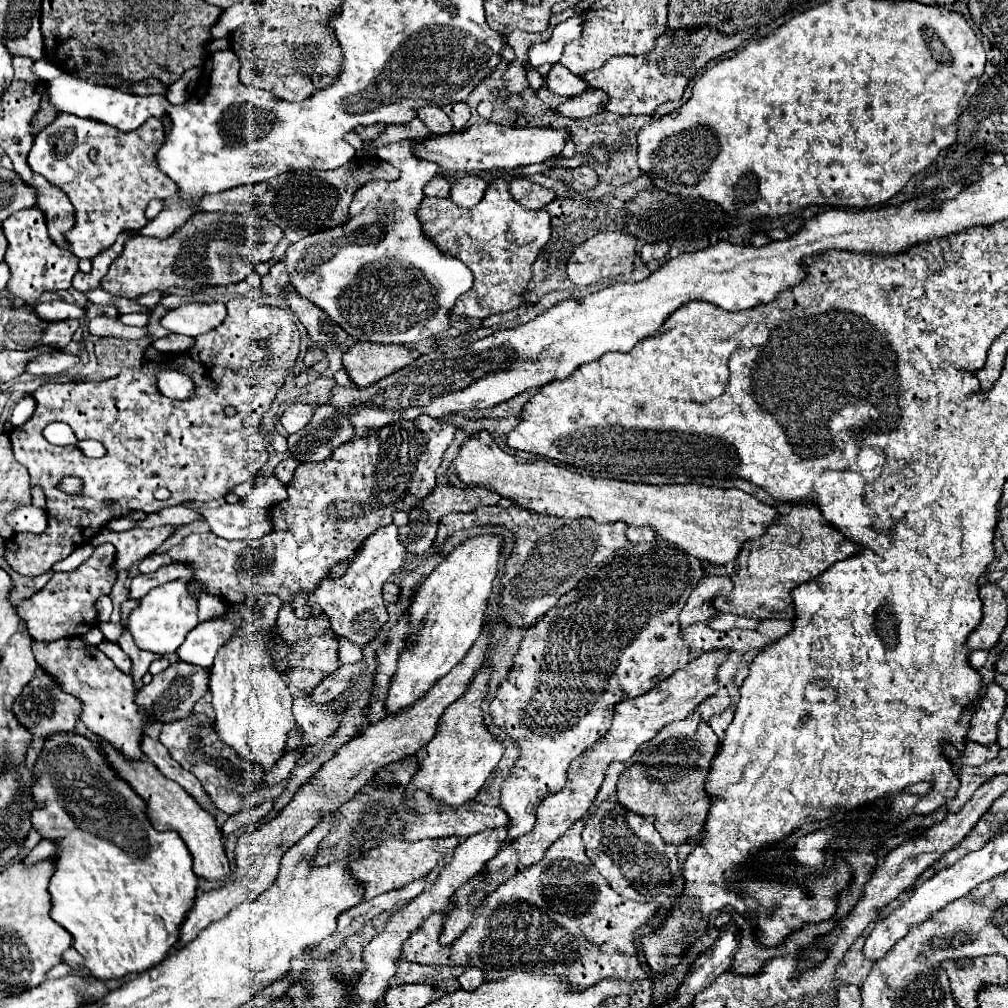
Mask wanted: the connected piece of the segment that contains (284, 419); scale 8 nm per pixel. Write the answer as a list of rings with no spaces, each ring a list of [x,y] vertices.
[[[289,404],[281,416],[281,424],[287,430],[287,434],[293,434],[293,432],[299,432],[301,428],[305,428],[305,424],[311,420],[311,416],[313,416],[313,406]]]

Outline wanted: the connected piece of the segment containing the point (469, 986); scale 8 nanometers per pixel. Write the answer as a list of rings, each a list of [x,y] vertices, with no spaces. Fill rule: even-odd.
[[[467,968],[457,980],[459,980],[463,990],[473,990],[473,988],[477,988],[485,980],[485,976],[483,976],[481,968]]]

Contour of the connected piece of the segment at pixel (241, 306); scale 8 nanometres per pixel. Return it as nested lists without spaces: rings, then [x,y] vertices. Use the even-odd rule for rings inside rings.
[[[235,298],[235,300],[227,302],[227,308],[229,308],[229,312],[227,312],[227,318],[223,320],[223,324],[221,324],[219,328],[215,328],[215,330],[209,330],[207,334],[201,334],[191,350],[187,350],[185,354],[173,354],[169,362],[161,362],[161,364],[155,362],[157,366],[163,366],[163,368],[181,370],[181,372],[189,374],[189,376],[195,380],[197,392],[195,392],[195,396],[193,396],[191,400],[169,400],[169,398],[165,398],[165,396],[157,390],[155,374],[153,374],[151,370],[125,370],[125,372],[121,372],[119,376],[115,376],[115,378],[111,378],[111,380],[105,380],[105,382],[71,382],[71,384],[55,384],[55,382],[49,382],[49,384],[39,386],[39,388],[33,392],[33,398],[35,398],[35,402],[37,402],[37,410],[35,410],[33,418],[31,418],[27,424],[23,424],[23,426],[13,428],[11,434],[9,434],[9,438],[11,438],[11,444],[13,444],[13,456],[15,456],[15,460],[17,460],[19,464],[27,466],[29,476],[31,476],[31,484],[33,484],[33,486],[39,486],[39,488],[45,492],[45,498],[47,498],[47,514],[49,514],[51,518],[49,518],[49,526],[47,526],[47,530],[45,530],[43,534],[17,534],[17,536],[15,536],[15,542],[19,544],[21,550],[17,550],[17,552],[7,552],[7,554],[5,554],[9,566],[11,566],[15,572],[19,572],[19,574],[23,574],[23,576],[29,576],[29,578],[35,578],[35,576],[39,576],[39,574],[45,574],[47,570],[51,570],[51,566],[53,566],[55,562],[67,558],[77,546],[89,542],[89,540],[101,530],[101,526],[103,526],[107,520],[125,516],[129,510],[143,510],[143,512],[151,514],[151,512],[159,512],[159,510],[163,510],[163,508],[177,506],[177,504],[189,502],[189,500],[197,500],[197,502],[217,500],[217,498],[229,494],[229,490],[231,490],[233,486],[247,482],[251,476],[255,476],[255,474],[265,466],[269,454],[267,454],[267,446],[265,446],[265,440],[263,440],[263,434],[261,434],[259,420],[261,420],[261,416],[269,410],[269,406],[271,406],[275,394],[281,390],[281,386],[283,386],[283,382],[285,382],[287,368],[293,366],[293,362],[295,362],[297,354],[299,354],[299,330],[297,330],[297,326],[295,326],[295,322],[291,320],[289,312],[283,310],[283,308],[277,308],[277,306],[259,306],[259,304],[253,302],[253,300]],[[259,340],[269,340],[269,352],[271,352],[271,360],[269,360],[267,368],[263,368],[263,370],[255,370],[255,368],[263,366],[263,348],[259,348],[259,344],[257,344]],[[227,406],[233,406],[233,408],[237,410],[237,414],[235,414],[235,416],[225,416],[225,408],[227,408]],[[49,422],[67,422],[67,424],[73,428],[77,440],[95,438],[95,440],[99,440],[99,442],[107,448],[107,454],[101,456],[101,458],[89,458],[89,456],[85,456],[77,446],[65,446],[65,448],[61,448],[61,446],[49,444],[49,442],[43,438],[43,428],[45,428]],[[65,476],[77,476],[77,478],[83,482],[81,494],[67,494],[67,492],[59,490],[59,484],[61,484],[61,480],[63,480]],[[157,488],[167,488],[167,490],[171,492],[171,498],[169,498],[169,500],[157,500],[157,498],[155,498],[155,490],[157,490]]]

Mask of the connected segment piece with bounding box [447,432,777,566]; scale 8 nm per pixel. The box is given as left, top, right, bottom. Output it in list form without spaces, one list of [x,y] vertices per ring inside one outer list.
[[[487,432],[473,434],[463,442],[457,458],[447,470],[447,476],[457,488],[481,486],[515,500],[523,508],[565,520],[589,516],[597,520],[597,524],[625,522],[629,526],[649,526],[655,534],[683,548],[687,554],[721,566],[735,560],[743,542],[761,536],[767,524],[777,518],[775,508],[741,490],[719,490],[699,484],[647,486],[613,478],[581,476],[545,460],[529,464],[517,462],[511,454],[501,450]]]

